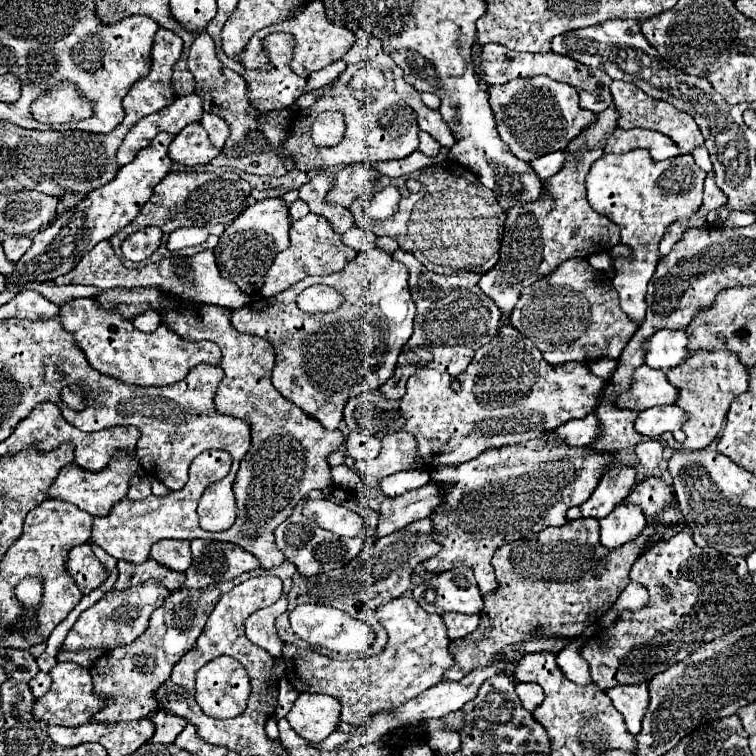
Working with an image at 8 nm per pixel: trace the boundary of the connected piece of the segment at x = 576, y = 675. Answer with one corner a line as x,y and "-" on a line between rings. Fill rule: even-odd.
582,642
580,644
570,644
570,648
566,648
564,652
558,652
556,654
556,664
568,680
582,686
582,684
590,684
592,678
590,678
590,670
588,670
586,660
580,658
580,646
582,646

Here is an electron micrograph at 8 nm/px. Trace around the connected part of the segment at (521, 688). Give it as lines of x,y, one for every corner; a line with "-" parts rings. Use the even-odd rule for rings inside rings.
516,684
516,694
528,712
534,712
544,702
544,690
538,684

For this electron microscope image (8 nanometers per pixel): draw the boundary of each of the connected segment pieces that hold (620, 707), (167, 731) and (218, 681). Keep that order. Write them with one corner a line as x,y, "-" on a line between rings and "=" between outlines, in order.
646,684
616,686
606,690
606,694
610,696
614,708
624,716
626,730
636,736
640,732
644,708
648,706
648,686
=
154,710
150,714
150,720
156,724
156,732
152,736
152,742
160,742
160,744
174,742
176,734
180,734
184,730
184,726
188,724
184,718
164,712
164,710
=
218,656
196,672
196,702
204,714
212,718
234,718
247,706
251,692
249,677
244,667
228,656

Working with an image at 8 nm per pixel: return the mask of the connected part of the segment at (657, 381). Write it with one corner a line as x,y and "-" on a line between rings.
640,366
632,374
630,390
622,392
616,398
616,406
640,412
662,404
674,404
674,400
676,400
676,388
668,384
666,374
662,370

